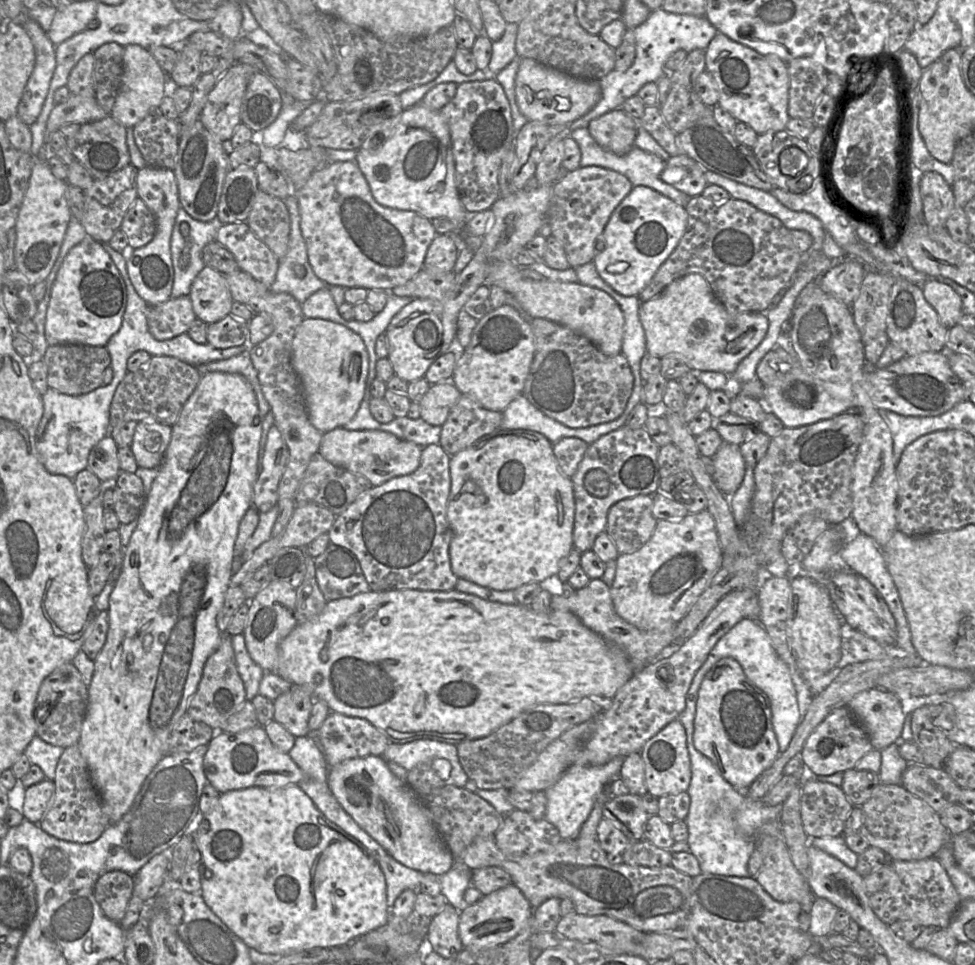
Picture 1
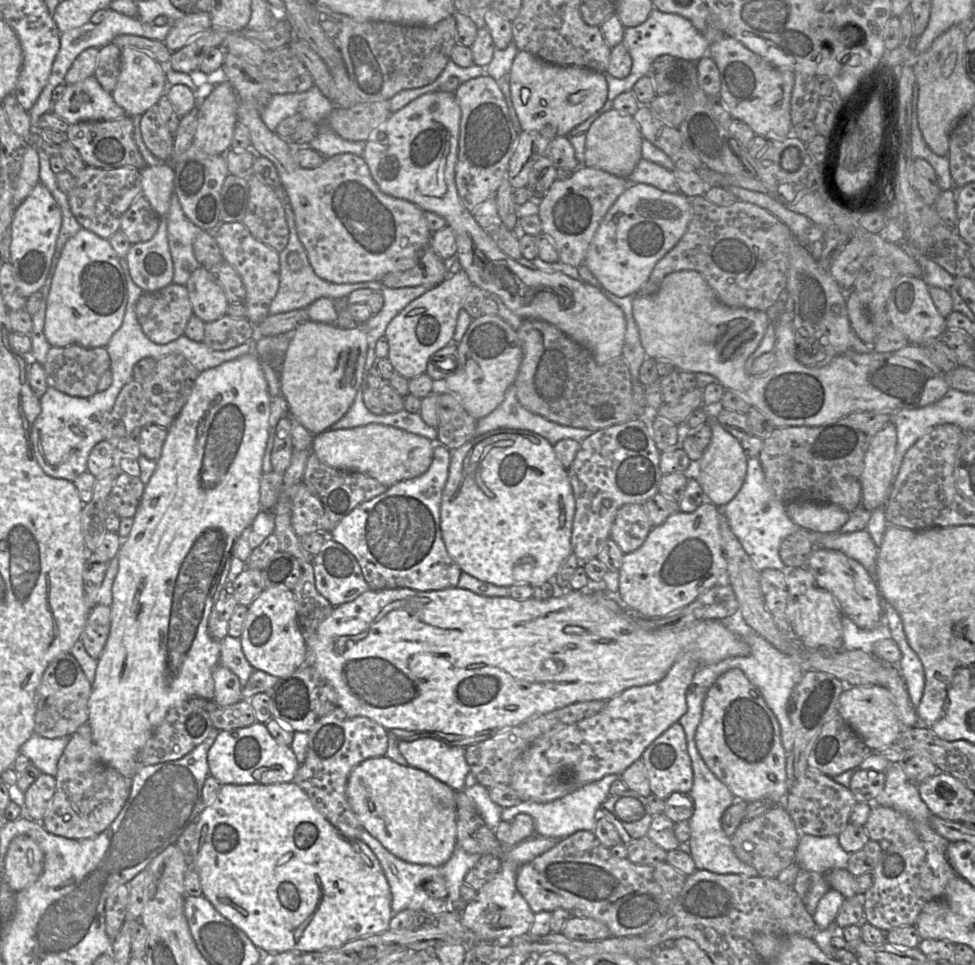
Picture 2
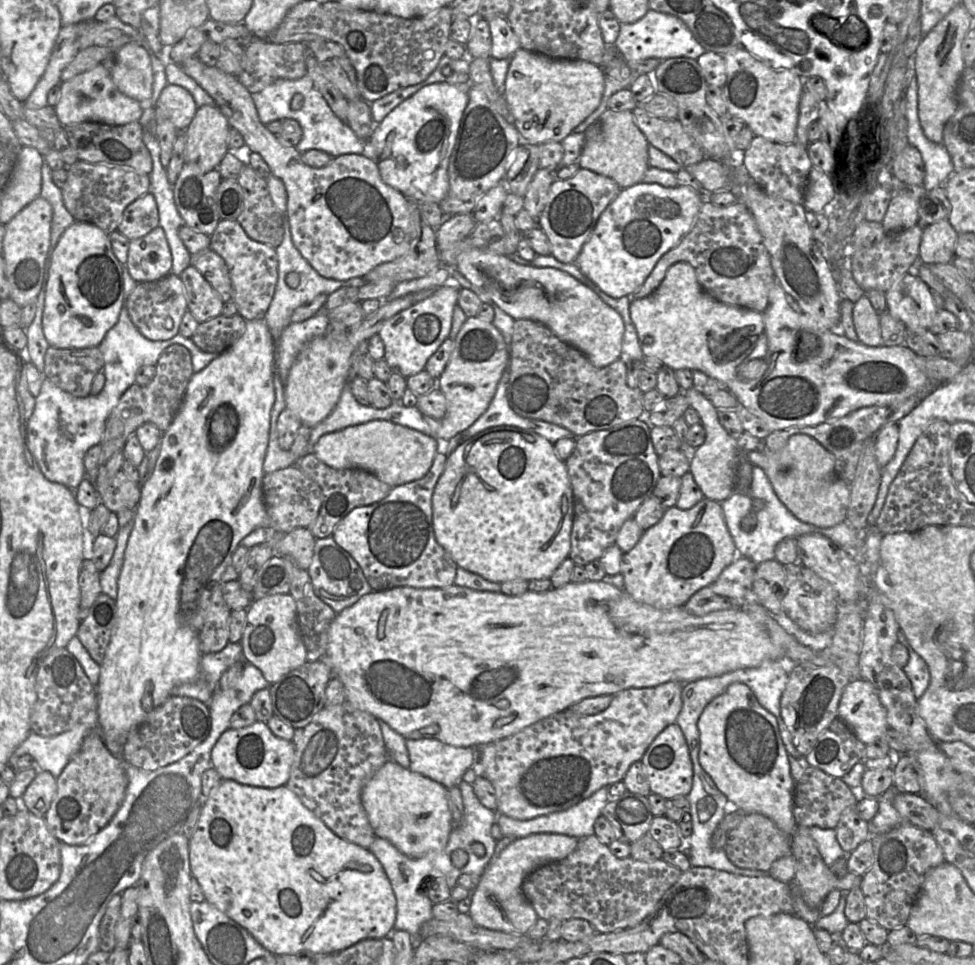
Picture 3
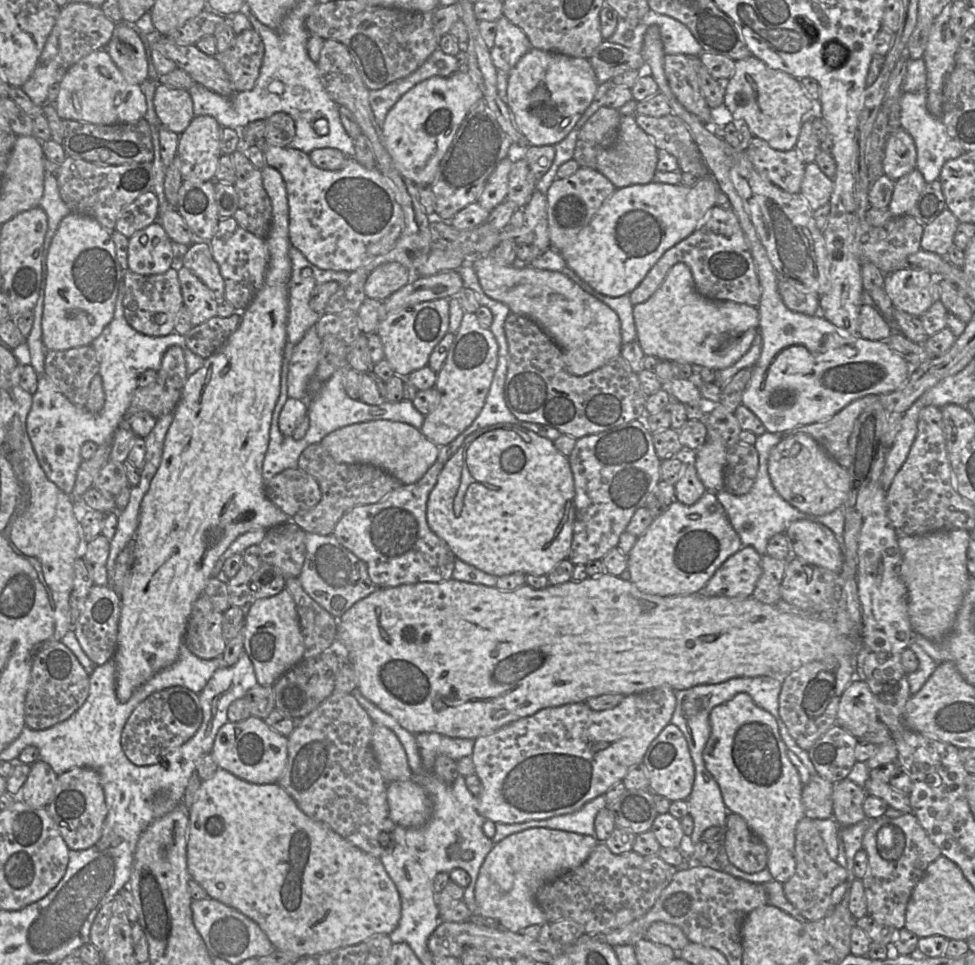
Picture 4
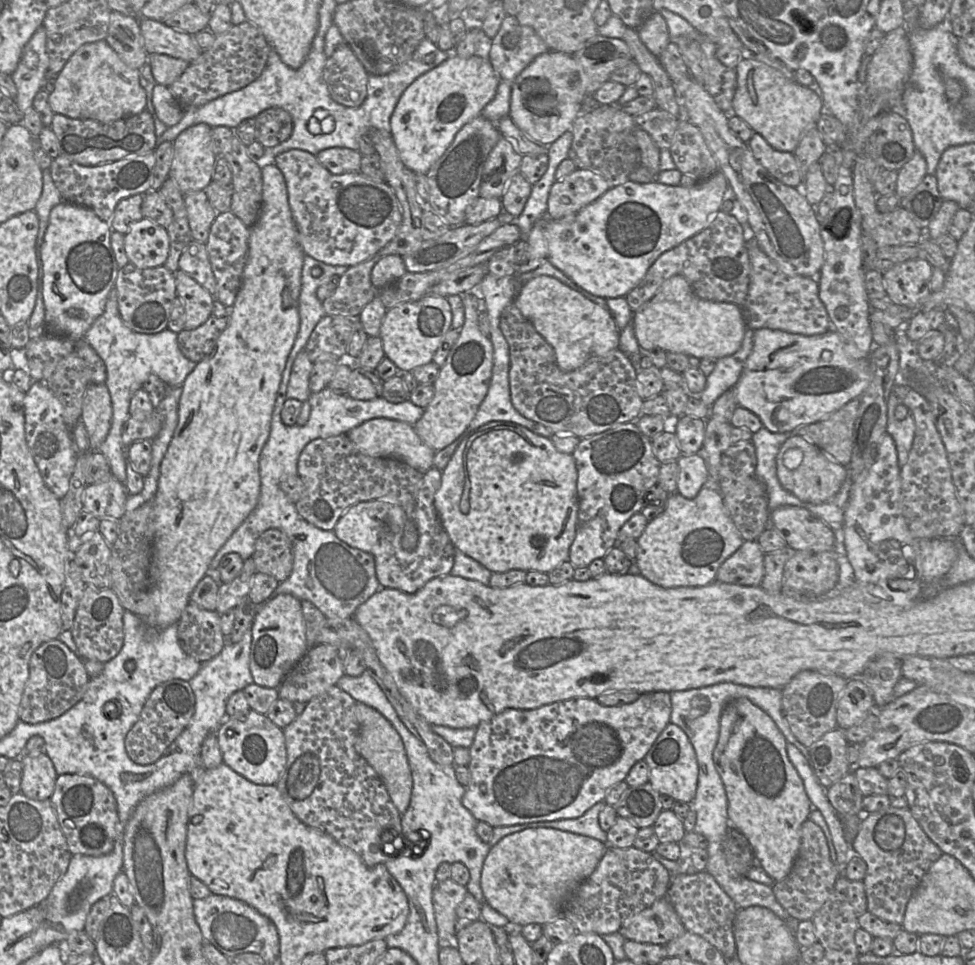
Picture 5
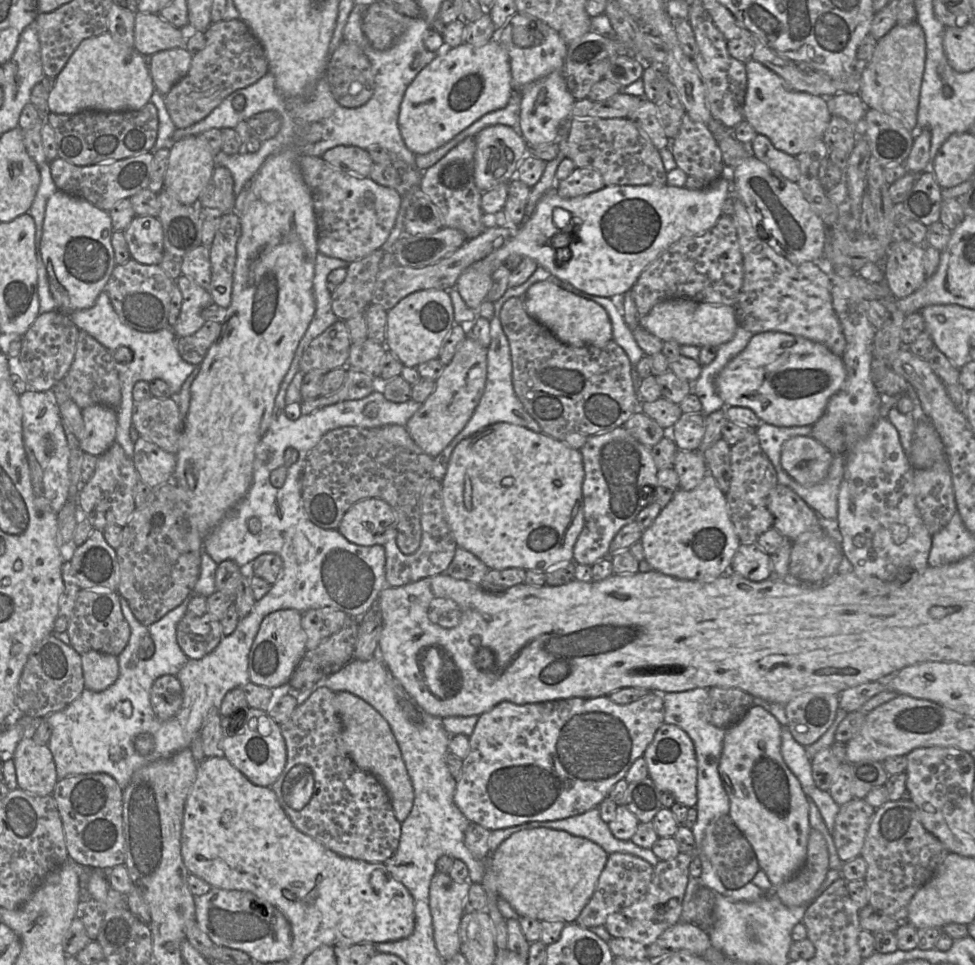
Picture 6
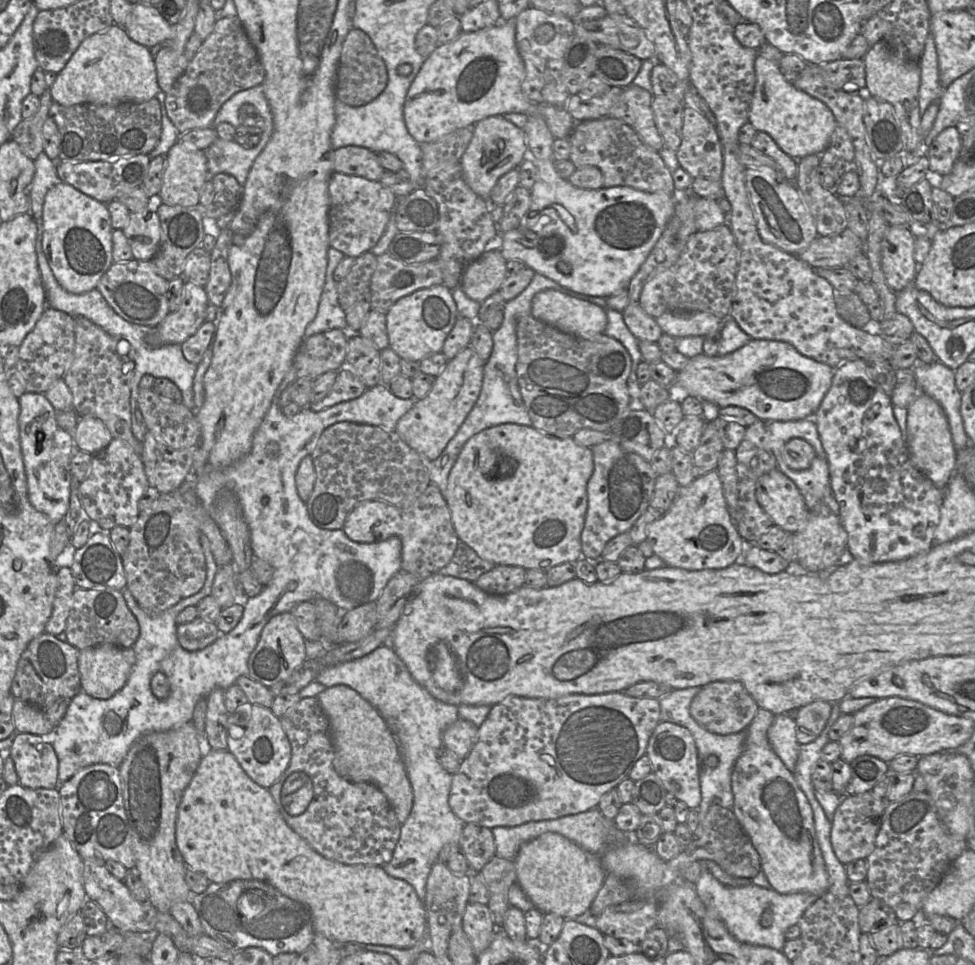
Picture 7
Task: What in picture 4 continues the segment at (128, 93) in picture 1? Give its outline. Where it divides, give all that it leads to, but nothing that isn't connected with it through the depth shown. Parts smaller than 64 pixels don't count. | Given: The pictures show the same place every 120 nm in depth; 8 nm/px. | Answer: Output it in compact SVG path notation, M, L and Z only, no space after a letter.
M126 22L116 23L105 47L126 81L141 85L148 77L148 61L144 45L135 30Z

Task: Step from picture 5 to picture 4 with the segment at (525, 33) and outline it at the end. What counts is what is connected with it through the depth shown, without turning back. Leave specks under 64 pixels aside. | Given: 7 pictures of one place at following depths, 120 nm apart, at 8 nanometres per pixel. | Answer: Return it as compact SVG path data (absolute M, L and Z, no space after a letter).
M505 16L497 21L496 36L490 56L494 66L509 74L531 48L526 34Z

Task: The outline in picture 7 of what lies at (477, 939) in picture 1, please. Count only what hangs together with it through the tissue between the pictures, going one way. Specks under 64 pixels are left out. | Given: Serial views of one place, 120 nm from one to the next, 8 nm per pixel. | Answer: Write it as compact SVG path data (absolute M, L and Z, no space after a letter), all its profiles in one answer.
M544 833L523 844L515 859L517 881L534 908L544 914L577 919L589 912L606 876L600 855L590 853L557 833Z

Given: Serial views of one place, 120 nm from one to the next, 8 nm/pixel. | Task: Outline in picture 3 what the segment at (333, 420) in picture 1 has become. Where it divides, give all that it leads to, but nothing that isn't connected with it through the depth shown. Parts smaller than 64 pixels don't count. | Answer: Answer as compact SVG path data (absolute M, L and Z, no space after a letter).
M423 290L423 291L419 291L416 293L411 293L411 294L407 294L403 297L400 298L396 298L393 300L384 300L383 303L381 304L381 306L379 307L379 309L372 314L371 316L367 316L365 317L365 319L360 323L360 325L358 325L355 329L351 329L348 337L346 340L333 340L331 338L327 338L326 336L318 336L314 339L312 339L311 341L309 341L307 344L305 344L305 346L302 348L302 350L299 352L299 354L297 355L293 365L291 366L288 376L287 376L287 381L286 384L284 386L284 399L285 399L285 404L286 404L286 408L289 409L290 411L292 411L297 418L301 421L302 425L305 425L309 428L313 428L315 427L318 423L320 423L321 421L323 421L336 407L341 393L343 391L343 388L345 386L345 384L347 382L349 382L349 370L352 366L352 359L353 358L358 358L358 367L359 367L359 358L367 353L367 345L368 345L368 340L374 336L374 335L378 335L380 329L383 327L383 325L393 316L395 316L396 314L400 313L403 310L408 309L409 307L413 306L414 304L426 299L427 297L429 297L432 293L434 292L434 290Z

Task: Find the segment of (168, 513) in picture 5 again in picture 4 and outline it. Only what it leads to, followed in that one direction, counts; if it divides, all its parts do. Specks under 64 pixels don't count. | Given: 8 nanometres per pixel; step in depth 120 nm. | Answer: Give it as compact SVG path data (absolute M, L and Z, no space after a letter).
M268 165L261 170L262 182L272 204L272 224L266 243L269 250L269 263L262 288L253 301L241 313L242 321L226 342L211 356L205 359L204 364L196 372L188 376L177 403L173 420L166 433L160 465L150 482L144 495L139 513L139 522L133 537L133 564L131 573L120 595L121 610L118 626L117 645L113 655L116 666L116 696L121 703L126 703L133 692L150 679L157 672L172 665L179 656L179 649L184 640L184 633L188 616L194 602L204 593L204 589L212 577L212 570L219 557L228 549L232 542L241 534L256 529L269 529L274 526L292 521L292 517L285 514L272 503L265 494L262 476L262 464L268 448L270 425L274 407L280 394L281 368L283 351L286 344L286 325L288 319L288 284L291 278L291 260L289 257L289 207L285 182L280 172Z

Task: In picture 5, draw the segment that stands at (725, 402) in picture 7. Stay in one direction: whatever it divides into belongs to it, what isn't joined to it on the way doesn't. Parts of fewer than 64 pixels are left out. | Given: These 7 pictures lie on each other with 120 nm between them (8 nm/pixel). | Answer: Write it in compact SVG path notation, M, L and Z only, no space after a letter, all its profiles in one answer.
M831 328L824 334L805 336L778 329L754 330L753 348L748 356L735 389L739 406L759 417L763 426L773 433L791 432L815 423L859 398L867 389L871 372L869 358L855 359L845 349L841 336Z

